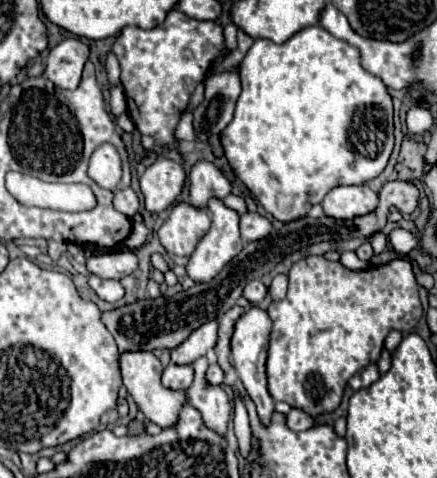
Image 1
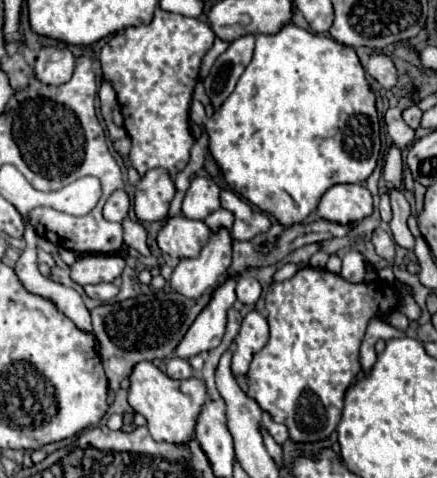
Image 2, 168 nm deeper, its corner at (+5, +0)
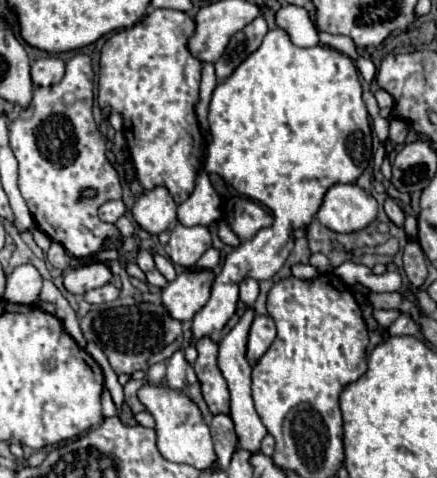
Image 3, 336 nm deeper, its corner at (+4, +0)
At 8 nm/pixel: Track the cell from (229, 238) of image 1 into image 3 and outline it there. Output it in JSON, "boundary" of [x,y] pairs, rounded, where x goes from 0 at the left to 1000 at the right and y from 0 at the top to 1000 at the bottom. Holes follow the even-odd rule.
{"boundary":[[[481,561],[421,565],[371,607],[371,636],[403,669],[439,669],[476,632],[494,569]]]}

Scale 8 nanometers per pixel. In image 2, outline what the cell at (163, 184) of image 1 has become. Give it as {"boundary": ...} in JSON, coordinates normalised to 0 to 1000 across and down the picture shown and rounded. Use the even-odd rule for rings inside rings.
{"boundary":[[[350,351],[341,356],[314,385],[309,397],[309,452],[323,464],[368,464],[382,444],[387,427],[400,410],[400,385],[387,372],[382,356]]]}

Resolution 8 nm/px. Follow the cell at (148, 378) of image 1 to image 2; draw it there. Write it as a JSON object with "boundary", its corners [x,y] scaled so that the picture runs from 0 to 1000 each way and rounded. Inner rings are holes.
{"boundary":[[[318,757],[304,770],[295,795],[300,795],[295,845],[309,862],[318,862],[336,874],[336,895],[341,895],[346,912],[359,925],[432,929],[432,921],[442,916],[460,854],[474,841],[469,799],[446,787],[428,791],[428,795],[391,795],[346,757]]]}

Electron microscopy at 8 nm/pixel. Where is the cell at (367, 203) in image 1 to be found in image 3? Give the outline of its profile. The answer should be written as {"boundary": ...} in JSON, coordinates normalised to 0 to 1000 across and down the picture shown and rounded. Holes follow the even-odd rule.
{"boundary":[[[764,385],[723,448],[728,464],[764,485],[815,485],[860,460],[865,423],[819,385]]]}

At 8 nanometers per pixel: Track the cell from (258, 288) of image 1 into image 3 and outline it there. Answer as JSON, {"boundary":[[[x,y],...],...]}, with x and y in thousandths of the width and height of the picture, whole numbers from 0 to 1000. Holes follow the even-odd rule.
{"boundary":[[[563,582],[549,590],[549,628],[563,636],[563,640],[577,640],[590,623],[595,607],[590,607],[590,590],[577,586],[577,582]]]}

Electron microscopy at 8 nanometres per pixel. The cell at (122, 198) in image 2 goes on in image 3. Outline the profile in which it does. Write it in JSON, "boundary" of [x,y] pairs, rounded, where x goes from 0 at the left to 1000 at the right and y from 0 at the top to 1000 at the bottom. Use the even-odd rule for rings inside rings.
{"boundary":[[[252,418],[252,423],[233,427],[224,452],[238,464],[265,464],[275,452],[284,452],[284,444],[288,444],[288,431],[279,418]]]}

